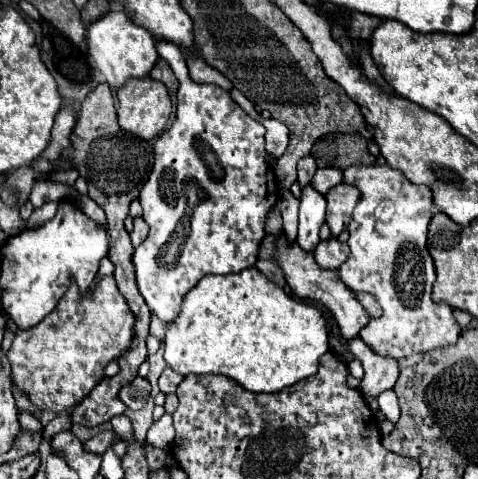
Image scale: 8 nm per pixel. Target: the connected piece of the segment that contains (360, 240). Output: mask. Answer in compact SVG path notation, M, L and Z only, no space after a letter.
M352 165L342 171L344 183L354 185L360 191L360 201L356 211L352 213L352 221L348 225L350 239L350 255L344 265L340 265L340 279L352 291L366 291L370 293L382 307L384 315L380 319L370 319L370 323L362 329L360 337L368 343L378 355L402 359L414 353L426 353L428 349L452 345L460 337L460 327L454 319L454 313L448 305L436 305L432 301L432 283L436 279L434 261L426 249L426 235L430 223L430 207L432 207L432 193L424 185L412 185L398 169L388 165Z

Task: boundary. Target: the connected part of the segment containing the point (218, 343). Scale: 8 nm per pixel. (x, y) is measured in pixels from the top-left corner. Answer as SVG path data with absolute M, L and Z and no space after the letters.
M248 267L240 273L228 273L228 275L204 275L186 295L184 295L184 305L180 307L180 317L176 317L176 321L170 323L166 337L164 337L164 361L180 375L188 375L188 373L196 373L196 375L204 375L204 373L220 373L230 377L232 381L236 381L240 387L254 391L254 393L276 393L284 387L290 387L310 375L314 375L318 371L318 361L320 357L328 351L328 331L326 331L326 321L320 313L318 307L314 305L306 305L302 301L292 299L290 295L286 295L286 291L280 285L274 285L272 281L268 281L256 267Z

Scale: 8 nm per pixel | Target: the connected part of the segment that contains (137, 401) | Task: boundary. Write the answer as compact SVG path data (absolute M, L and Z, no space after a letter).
M136 377L132 383L122 387L120 399L128 409L142 409L150 397L150 383L142 377Z

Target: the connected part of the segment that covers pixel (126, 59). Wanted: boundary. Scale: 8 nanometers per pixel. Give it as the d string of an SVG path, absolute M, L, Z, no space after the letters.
M108 11L104 17L98 17L86 27L86 43L90 57L94 59L96 67L102 71L110 87L120 87L130 77L146 77L158 59L156 43L150 31L142 25L132 23L126 11Z

